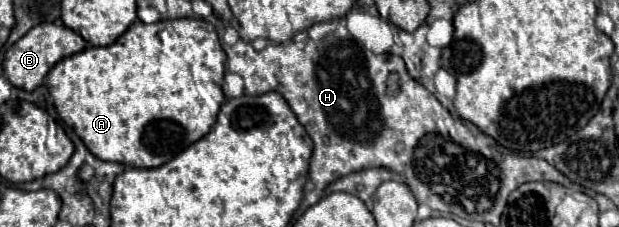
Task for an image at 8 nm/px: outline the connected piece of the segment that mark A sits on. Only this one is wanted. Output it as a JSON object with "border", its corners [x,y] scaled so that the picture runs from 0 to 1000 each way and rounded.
{"border":[[[284,79],[281,97],[262,88],[262,97],[252,97],[252,106],[233,106],[233,97],[220,88],[184,194],[178,194],[178,203],[142,203],[132,229],[97,264],[97,282],[90,282],[78,317],[74,379],[81,396],[81,423],[87,432],[87,467],[90,467],[94,511],[136,617],[139,652],[155,696],[174,705],[174,714],[194,714],[194,722],[207,722],[207,731],[220,731],[220,740],[252,740],[252,731],[268,722],[271,705],[278,705],[294,661],[300,661],[307,634],[313,634],[317,617],[323,617],[326,599],[333,599],[339,581],[339,564],[349,537],[349,502],[352,502],[352,485],[362,449],[362,414],[359,414],[362,317],[365,317],[365,238],[355,203],[352,150],[349,150],[349,132],[339,97],[333,97],[326,79]]]}

